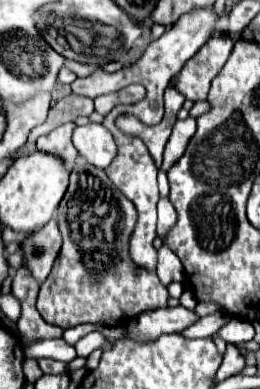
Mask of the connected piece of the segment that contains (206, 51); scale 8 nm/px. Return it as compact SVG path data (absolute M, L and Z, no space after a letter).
M230 35L212 37L176 75L176 89L186 99L204 101L208 97L212 79L226 63L232 47L234 47L234 41L230 39Z

